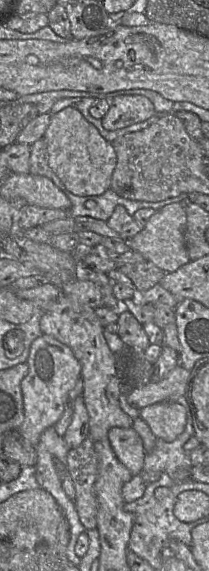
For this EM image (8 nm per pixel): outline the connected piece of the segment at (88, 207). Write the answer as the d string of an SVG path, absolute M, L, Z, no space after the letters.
M59 188L70 200L71 207L67 211L68 215L89 216L107 222L112 216L116 206L123 206L127 212L133 216L139 209L151 208L155 211L161 209L165 205L187 200L187 193L179 196L168 198L160 202L135 201L120 197L113 190L108 189L99 196L77 196L67 189Z

